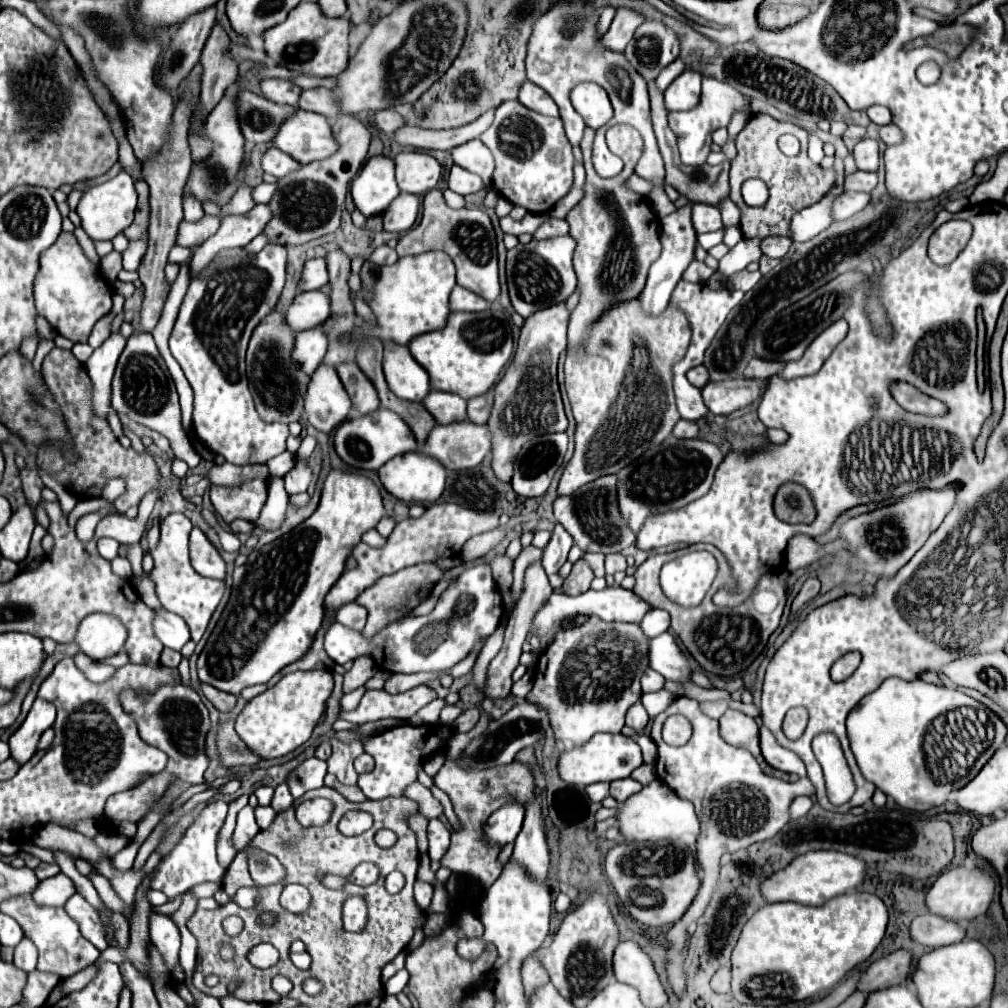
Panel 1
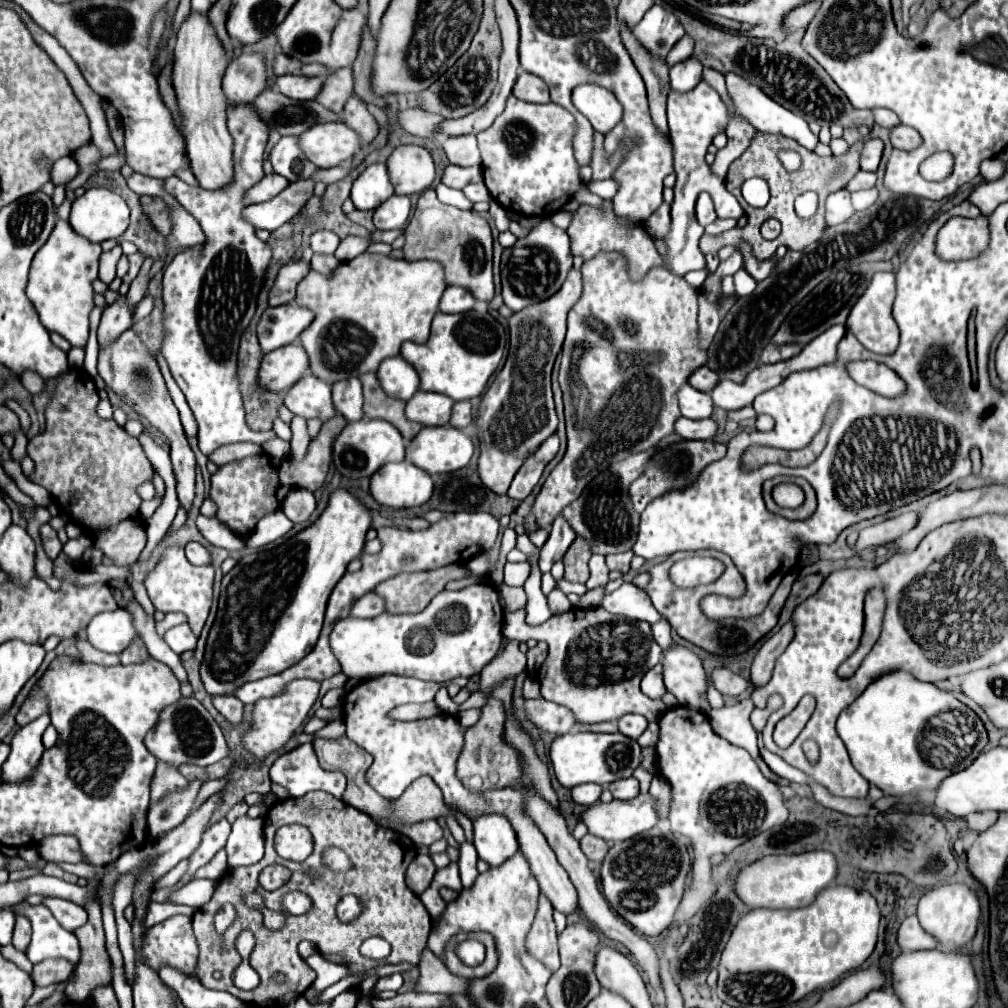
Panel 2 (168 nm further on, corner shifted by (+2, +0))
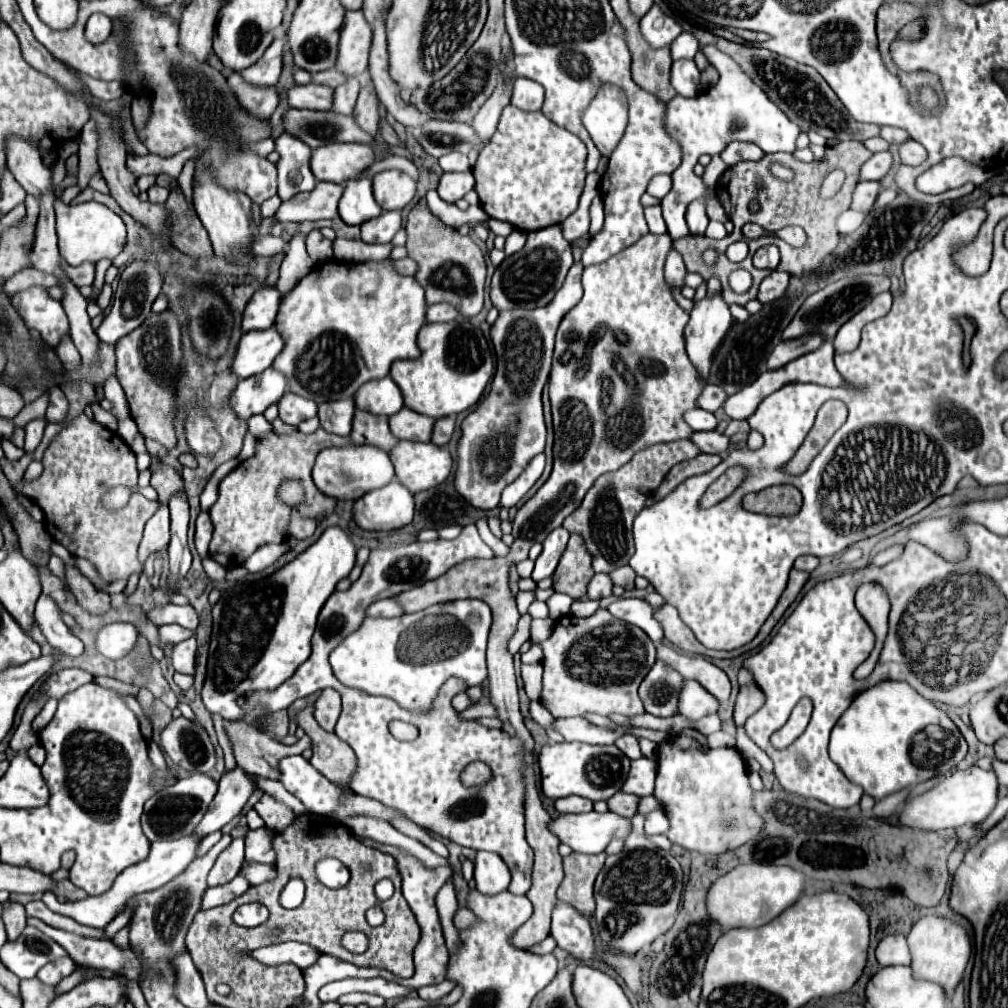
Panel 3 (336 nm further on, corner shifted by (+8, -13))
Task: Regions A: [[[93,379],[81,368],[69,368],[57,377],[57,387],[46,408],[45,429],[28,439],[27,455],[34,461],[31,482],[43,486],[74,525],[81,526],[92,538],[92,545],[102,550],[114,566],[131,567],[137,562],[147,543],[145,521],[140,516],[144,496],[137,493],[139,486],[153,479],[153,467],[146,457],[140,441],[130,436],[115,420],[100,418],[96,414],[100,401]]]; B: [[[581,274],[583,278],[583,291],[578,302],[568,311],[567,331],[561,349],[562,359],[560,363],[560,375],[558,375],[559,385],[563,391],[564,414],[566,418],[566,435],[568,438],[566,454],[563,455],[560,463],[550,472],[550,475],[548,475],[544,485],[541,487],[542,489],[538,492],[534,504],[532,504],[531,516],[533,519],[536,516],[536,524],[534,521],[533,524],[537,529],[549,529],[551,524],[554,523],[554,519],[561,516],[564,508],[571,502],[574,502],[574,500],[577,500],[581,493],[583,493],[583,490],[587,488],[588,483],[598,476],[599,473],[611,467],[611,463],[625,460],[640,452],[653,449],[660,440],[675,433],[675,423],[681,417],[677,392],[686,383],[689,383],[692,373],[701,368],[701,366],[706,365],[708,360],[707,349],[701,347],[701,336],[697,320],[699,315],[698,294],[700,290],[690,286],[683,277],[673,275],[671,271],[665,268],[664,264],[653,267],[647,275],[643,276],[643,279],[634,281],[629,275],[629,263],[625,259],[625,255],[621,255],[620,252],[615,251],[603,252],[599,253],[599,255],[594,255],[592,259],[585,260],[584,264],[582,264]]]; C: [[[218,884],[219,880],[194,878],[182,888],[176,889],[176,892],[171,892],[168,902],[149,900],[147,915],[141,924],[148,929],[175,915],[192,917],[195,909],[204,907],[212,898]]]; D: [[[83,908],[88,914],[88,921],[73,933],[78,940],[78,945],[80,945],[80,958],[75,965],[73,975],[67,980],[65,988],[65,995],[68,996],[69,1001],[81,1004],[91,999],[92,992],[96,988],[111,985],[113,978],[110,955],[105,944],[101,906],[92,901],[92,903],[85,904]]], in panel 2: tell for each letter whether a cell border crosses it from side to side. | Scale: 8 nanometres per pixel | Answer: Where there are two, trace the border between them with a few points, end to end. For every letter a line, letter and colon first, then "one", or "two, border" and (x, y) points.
A: one
B: one
C: two, border (169, 902), (189, 905), (194, 909)
D: one

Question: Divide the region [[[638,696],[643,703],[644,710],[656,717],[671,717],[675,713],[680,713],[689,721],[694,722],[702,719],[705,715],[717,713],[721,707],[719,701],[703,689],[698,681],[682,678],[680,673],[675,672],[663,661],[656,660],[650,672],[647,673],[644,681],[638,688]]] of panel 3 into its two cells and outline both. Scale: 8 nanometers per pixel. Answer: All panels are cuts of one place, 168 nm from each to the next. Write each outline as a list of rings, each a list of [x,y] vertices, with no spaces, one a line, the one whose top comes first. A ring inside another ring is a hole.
[[[656,660],[638,688],[644,710],[656,717],[671,717],[677,713],[678,693],[684,678],[663,661]]]
[[[685,679],[678,693],[677,713],[689,721],[702,719],[705,715],[717,713],[720,708],[719,701],[703,689],[698,681]]]

